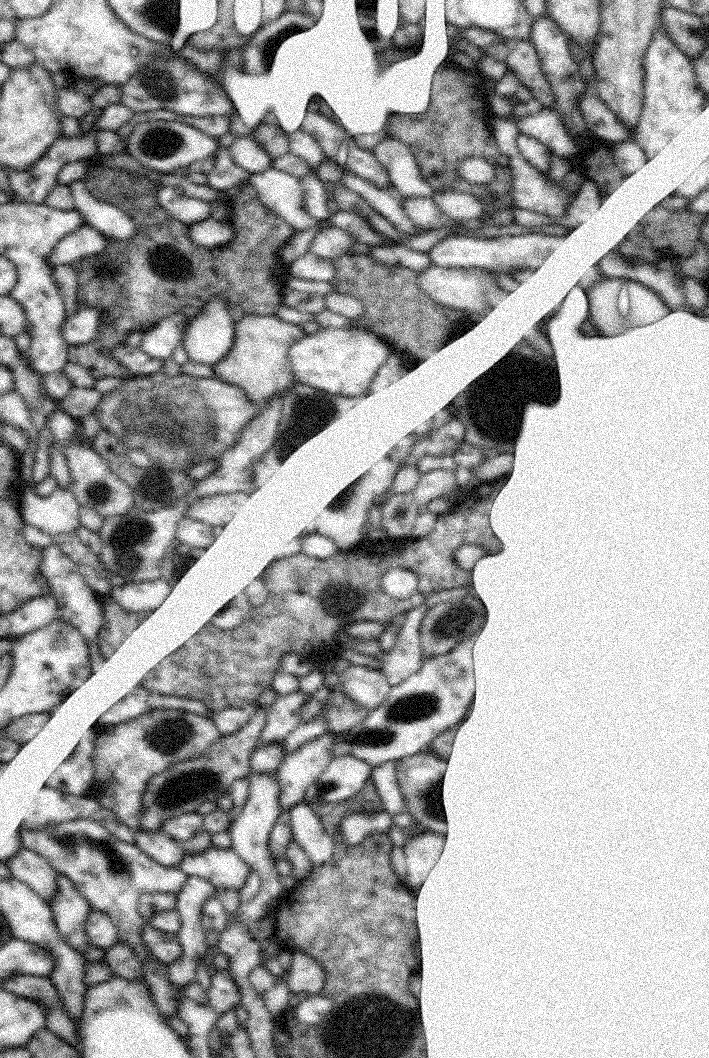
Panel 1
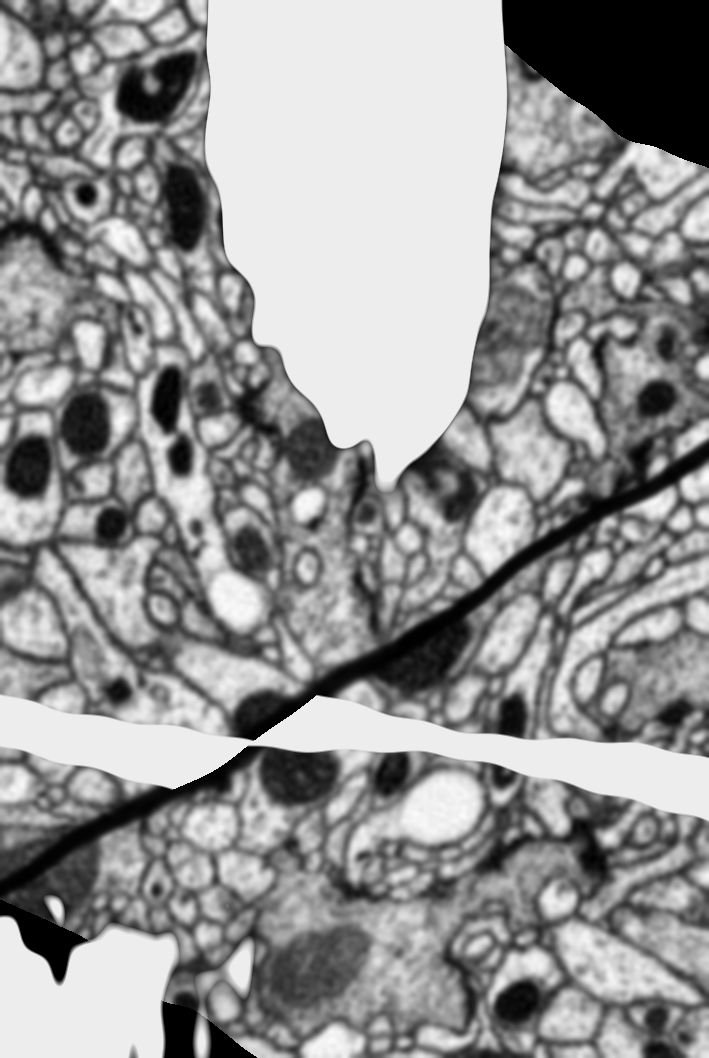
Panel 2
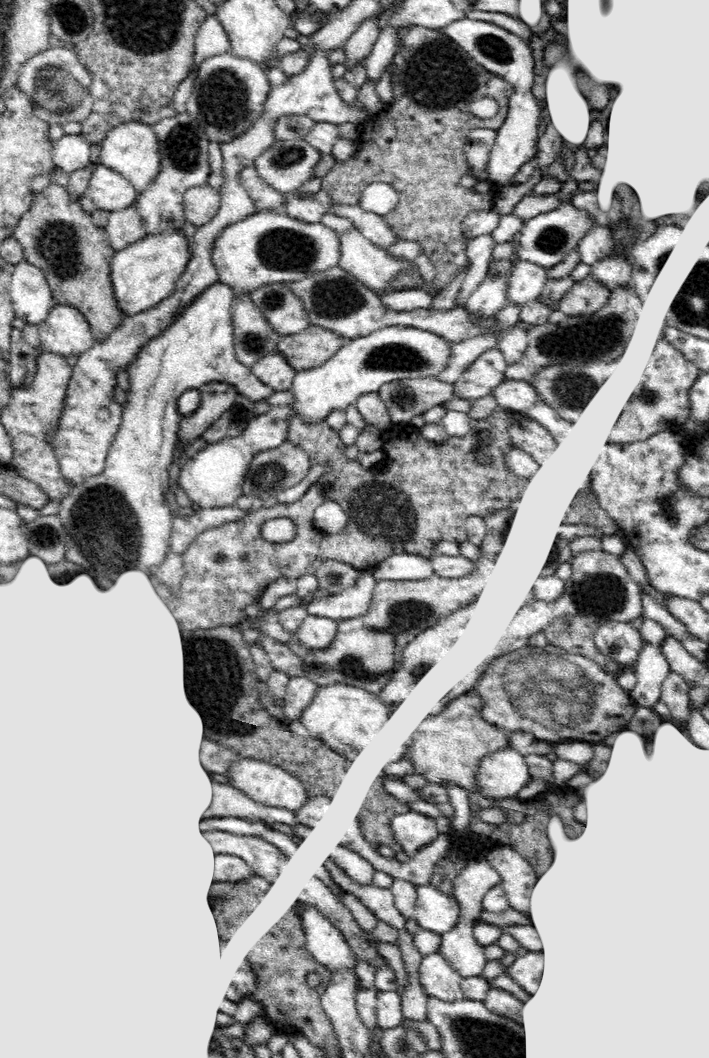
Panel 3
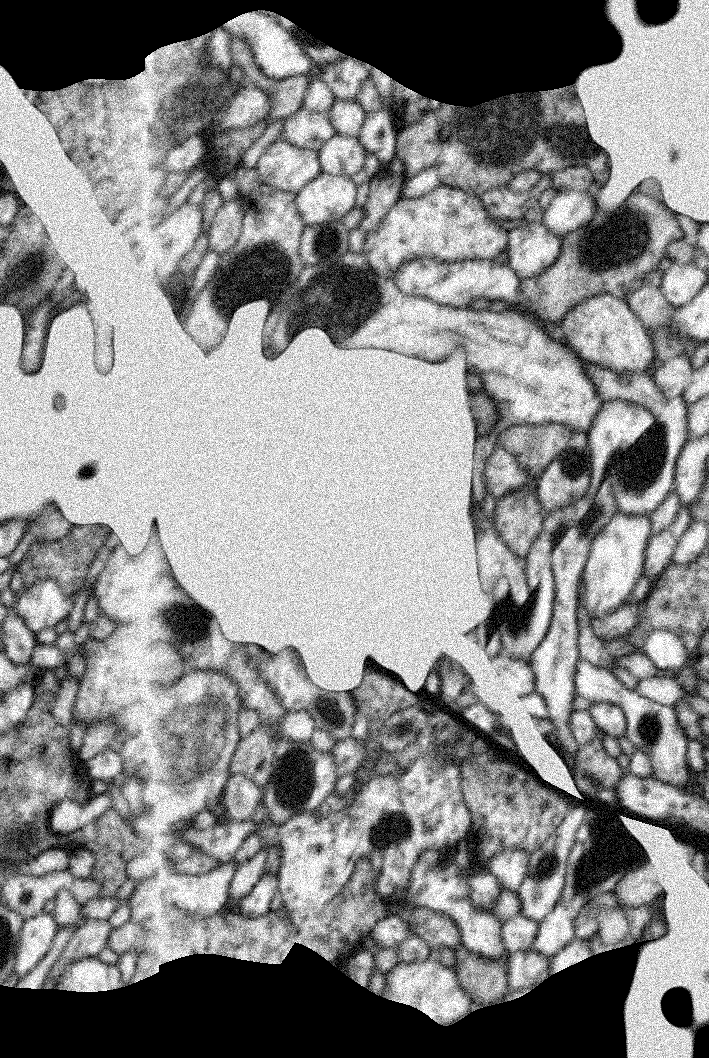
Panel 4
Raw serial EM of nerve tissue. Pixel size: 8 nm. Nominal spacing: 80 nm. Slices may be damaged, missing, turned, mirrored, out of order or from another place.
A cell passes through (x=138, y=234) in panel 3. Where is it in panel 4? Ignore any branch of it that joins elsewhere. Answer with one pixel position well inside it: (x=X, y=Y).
(x=646, y=300)

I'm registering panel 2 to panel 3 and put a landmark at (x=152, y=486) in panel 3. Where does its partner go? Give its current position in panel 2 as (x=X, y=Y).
(x=242, y=666)

